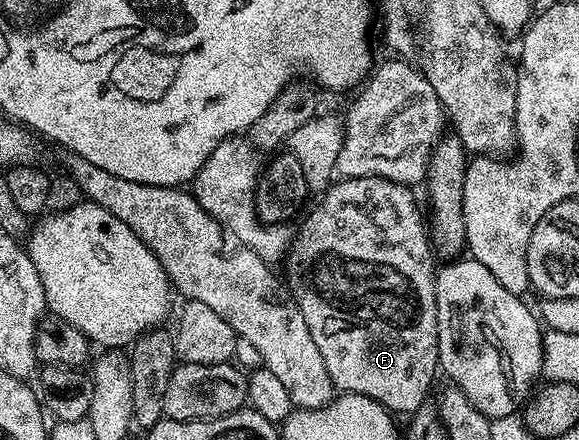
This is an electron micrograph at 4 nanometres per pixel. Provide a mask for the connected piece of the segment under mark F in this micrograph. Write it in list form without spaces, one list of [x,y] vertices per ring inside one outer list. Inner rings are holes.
[[[346,177],[337,180],[332,183],[327,190],[325,190],[320,201],[313,209],[312,214],[304,221],[304,226],[301,227],[299,233],[295,234],[295,237],[291,240],[290,248],[286,253],[286,266],[288,265],[288,277],[290,279],[290,285],[292,287],[291,300],[294,302],[297,309],[300,310],[302,319],[306,319],[306,327],[310,327],[310,335],[314,335],[314,343],[318,347],[318,352],[322,354],[322,363],[326,363],[326,371],[330,373],[330,379],[333,386],[337,390],[346,393],[357,393],[358,395],[366,395],[370,399],[374,399],[378,404],[384,406],[389,413],[393,415],[411,415],[416,412],[417,409],[425,408],[426,402],[424,401],[428,397],[428,388],[432,385],[432,380],[435,379],[436,373],[438,377],[438,366],[440,364],[440,352],[438,351],[438,323],[436,322],[436,271],[437,266],[432,265],[432,257],[434,258],[434,250],[432,248],[432,242],[430,240],[429,230],[426,228],[426,217],[420,214],[420,209],[416,206],[416,197],[412,194],[413,190],[406,185],[399,185],[397,181],[391,181],[385,177]]]

